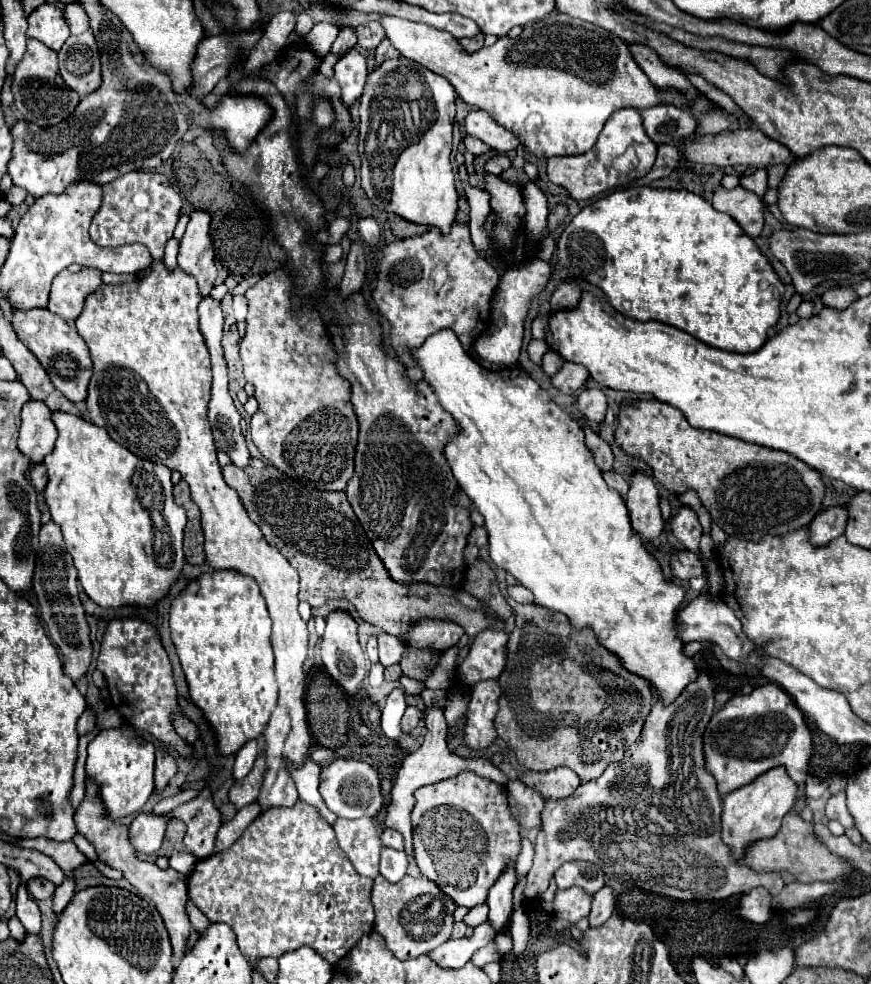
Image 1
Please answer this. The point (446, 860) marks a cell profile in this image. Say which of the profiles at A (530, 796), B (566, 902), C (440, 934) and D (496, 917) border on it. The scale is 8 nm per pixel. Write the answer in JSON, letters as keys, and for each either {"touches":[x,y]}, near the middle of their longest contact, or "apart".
{"A":{"touches":[510,811]},"B":"apart","C":{"touches":[440,889]},"D":{"touches":[496,881]}}

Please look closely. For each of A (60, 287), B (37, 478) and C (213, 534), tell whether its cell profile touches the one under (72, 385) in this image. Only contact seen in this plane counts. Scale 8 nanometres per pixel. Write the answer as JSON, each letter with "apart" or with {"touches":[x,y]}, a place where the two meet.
{"A":{"touches":[58,314]},"B":"apart","C":{"touches":[89,356]}}

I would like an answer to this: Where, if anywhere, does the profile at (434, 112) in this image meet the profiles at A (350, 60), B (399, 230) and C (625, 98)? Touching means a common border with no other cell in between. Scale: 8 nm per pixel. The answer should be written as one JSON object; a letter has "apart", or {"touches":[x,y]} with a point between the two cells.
{"A":{"touches":[363,87]},"B":{"touches":[409,221]},"C":{"touches":[432,72]}}

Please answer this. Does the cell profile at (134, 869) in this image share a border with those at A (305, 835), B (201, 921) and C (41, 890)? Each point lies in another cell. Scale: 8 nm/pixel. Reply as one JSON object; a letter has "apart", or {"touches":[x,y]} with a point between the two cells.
{"A":{"touches":[187,886]},"B":{"touches":[188,916]},"C":"apart"}

